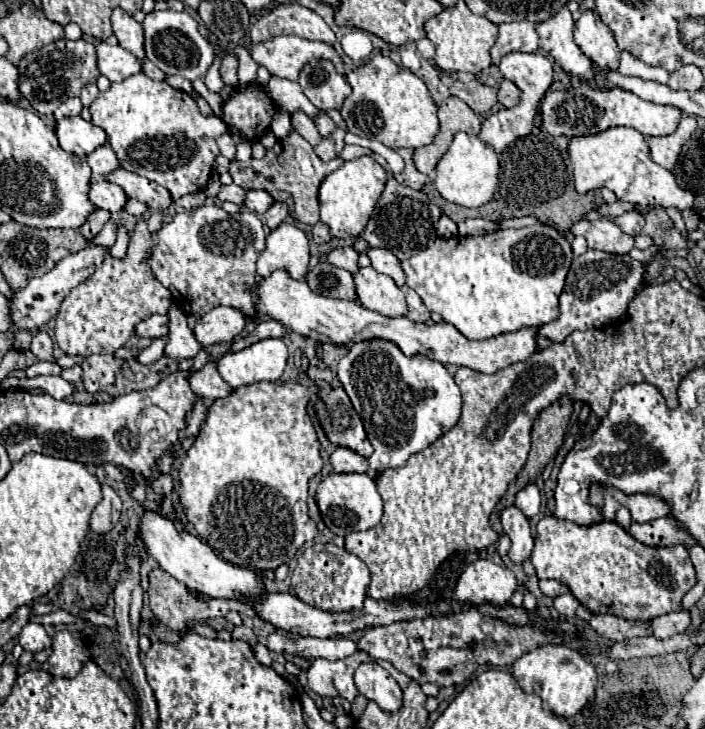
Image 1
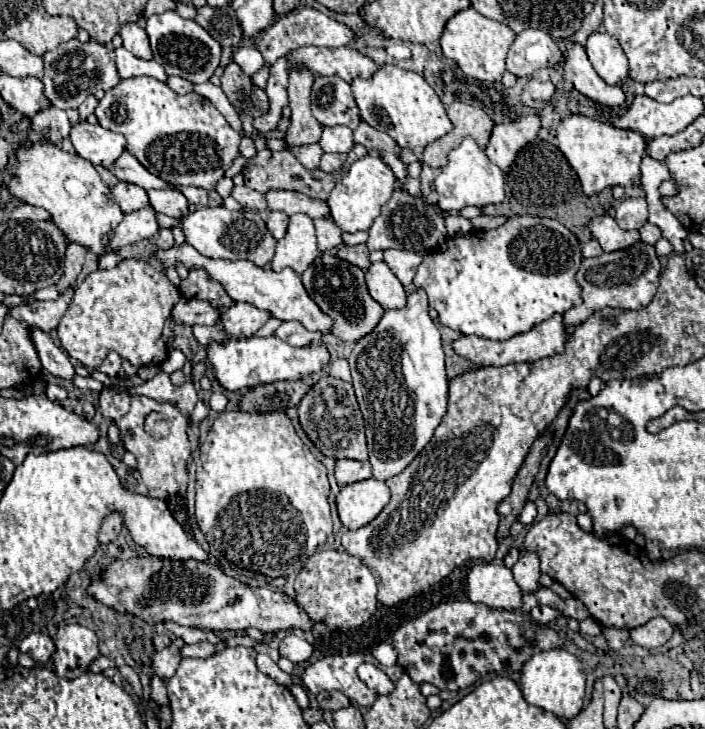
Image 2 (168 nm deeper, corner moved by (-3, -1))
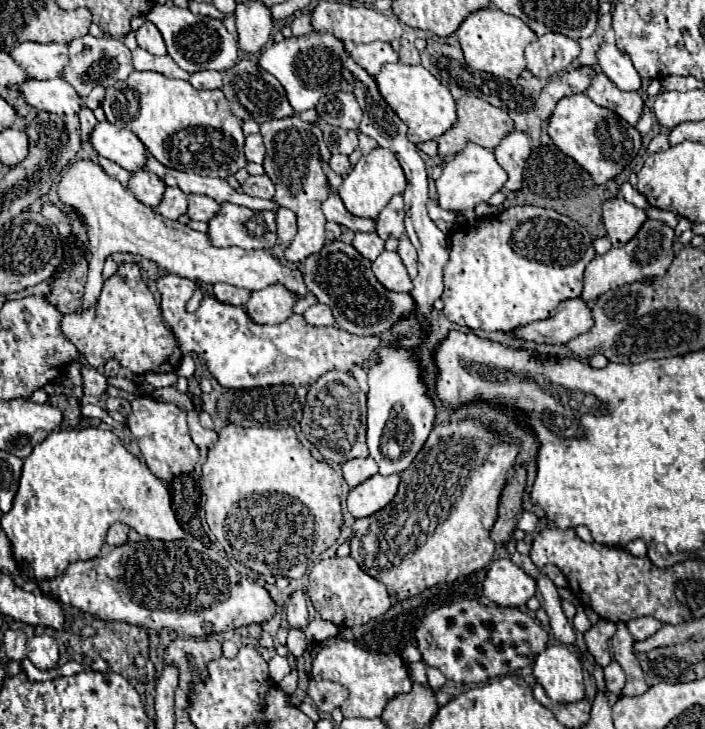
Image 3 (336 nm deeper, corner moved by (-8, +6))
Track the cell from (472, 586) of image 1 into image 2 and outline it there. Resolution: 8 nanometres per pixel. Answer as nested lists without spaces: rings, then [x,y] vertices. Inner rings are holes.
[[[478,564],[468,574],[468,598],[498,610],[518,610],[522,606],[522,590],[512,570],[504,564]]]

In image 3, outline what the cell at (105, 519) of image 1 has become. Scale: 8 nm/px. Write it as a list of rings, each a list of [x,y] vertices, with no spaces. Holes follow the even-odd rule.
[[[113,523],[107,531],[107,545],[111,545],[111,547],[123,545],[127,539],[127,533],[129,533],[129,527],[125,523]]]

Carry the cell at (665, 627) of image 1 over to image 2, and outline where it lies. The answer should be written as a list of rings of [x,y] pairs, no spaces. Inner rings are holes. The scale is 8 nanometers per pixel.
[[[658,616],[638,628],[632,628],[630,640],[642,648],[658,648],[664,642],[668,642],[672,634],[674,634],[674,626],[666,618]]]

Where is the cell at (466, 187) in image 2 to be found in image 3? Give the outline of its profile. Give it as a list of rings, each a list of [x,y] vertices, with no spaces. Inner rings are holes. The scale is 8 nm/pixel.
[[[471,143],[461,153],[457,153],[451,161],[445,163],[441,177],[435,181],[437,193],[439,193],[439,207],[447,209],[447,211],[459,211],[459,209],[475,207],[479,203],[489,201],[491,195],[501,191],[505,181],[507,181],[507,173],[497,163],[493,151]]]

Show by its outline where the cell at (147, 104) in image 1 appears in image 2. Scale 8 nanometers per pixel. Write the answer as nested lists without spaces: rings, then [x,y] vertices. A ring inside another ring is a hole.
[[[148,76],[120,80],[112,90],[104,94],[94,114],[102,128],[120,132],[126,138],[128,142],[126,150],[132,156],[136,156],[146,170],[150,170],[156,176],[162,176],[162,180],[170,184],[214,188],[218,180],[224,176],[224,172],[238,158],[240,134],[230,128],[230,124],[224,120],[224,116],[216,110],[216,106],[208,98],[194,92],[180,96],[172,88],[168,88],[164,82]]]

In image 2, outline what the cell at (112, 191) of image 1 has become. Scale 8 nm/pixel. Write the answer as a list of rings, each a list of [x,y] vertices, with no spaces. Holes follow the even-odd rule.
[[[118,182],[112,188],[112,196],[118,202],[118,206],[122,208],[122,212],[126,212],[126,214],[150,204],[146,190],[136,186],[136,184],[128,184],[128,182]]]

